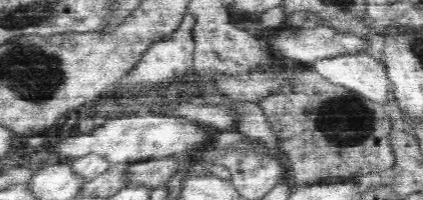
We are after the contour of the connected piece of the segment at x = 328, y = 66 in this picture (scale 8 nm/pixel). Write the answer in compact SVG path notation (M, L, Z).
M357 53L320 60L311 65L327 80L349 88L372 102L387 105L395 100L395 87L383 56Z

